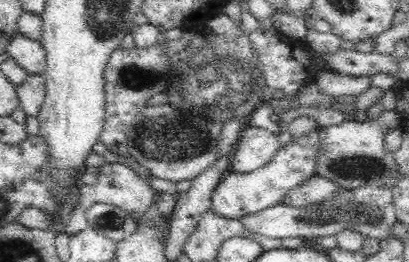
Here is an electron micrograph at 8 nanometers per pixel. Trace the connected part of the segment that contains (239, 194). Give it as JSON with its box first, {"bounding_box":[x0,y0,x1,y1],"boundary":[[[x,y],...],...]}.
{"bounding_box":[209,129,323,219],"boundary":[[[316,129],[307,134],[303,134],[298,138],[293,138],[288,145],[280,146],[274,152],[274,155],[266,162],[266,164],[250,173],[227,172],[224,177],[217,183],[216,188],[211,195],[211,206],[209,210],[230,219],[239,219],[245,215],[257,213],[274,206],[283,205],[287,194],[295,188],[301,188],[305,181],[311,177],[317,176],[314,170],[316,169],[317,156],[319,150],[323,150],[323,139],[321,138],[320,130]]]}

